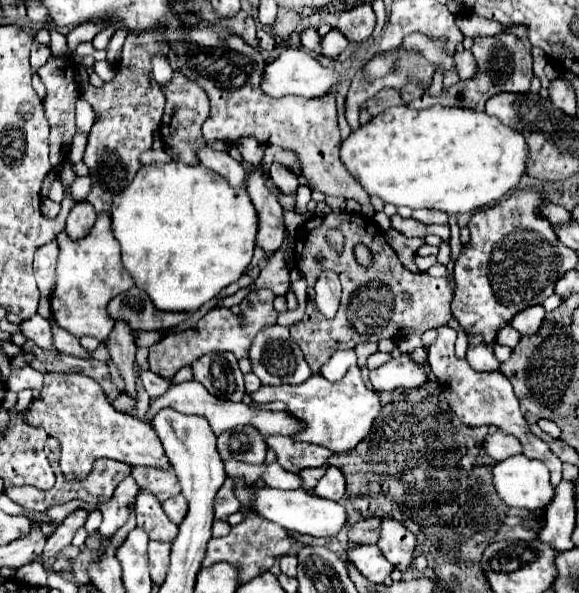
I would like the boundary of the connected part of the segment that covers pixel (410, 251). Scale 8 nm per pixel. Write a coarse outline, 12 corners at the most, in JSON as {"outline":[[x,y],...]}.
{"outline":[[390,228],[388,244],[406,268],[418,272],[414,258],[424,238],[408,238]]}

